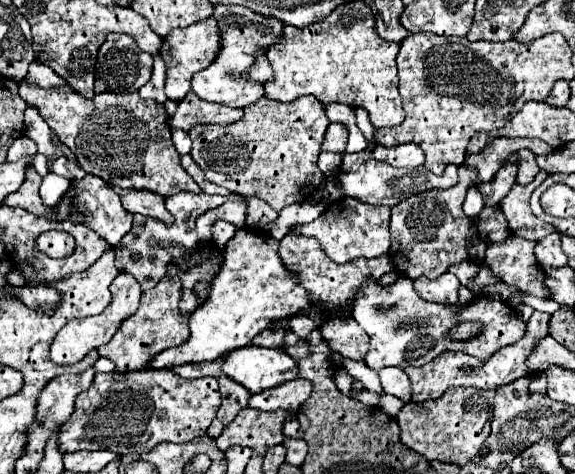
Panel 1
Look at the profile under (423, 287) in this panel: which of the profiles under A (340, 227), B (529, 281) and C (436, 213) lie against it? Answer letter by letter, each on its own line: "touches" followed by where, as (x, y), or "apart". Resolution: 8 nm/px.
A: apart
B: apart
C: touches (431, 278)

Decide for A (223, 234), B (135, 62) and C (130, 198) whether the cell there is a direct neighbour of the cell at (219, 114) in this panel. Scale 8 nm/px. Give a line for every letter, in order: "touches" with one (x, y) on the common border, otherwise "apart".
A: apart
B: apart
C: apart

